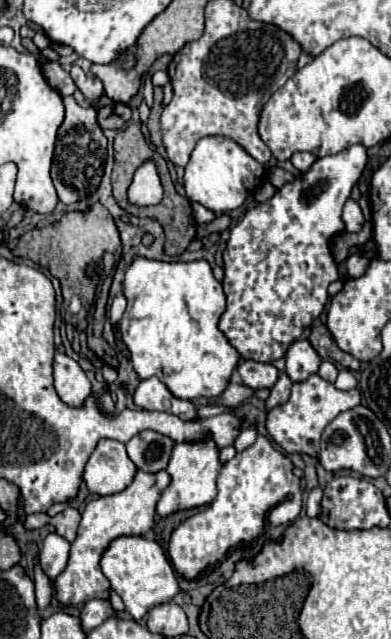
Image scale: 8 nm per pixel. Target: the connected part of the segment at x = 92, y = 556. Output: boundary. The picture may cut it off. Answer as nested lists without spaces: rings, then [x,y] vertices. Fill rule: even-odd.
[[[163,469],[157,473],[137,471],[133,483],[125,487],[121,493],[113,493],[107,497],[97,497],[87,503],[81,525],[77,531],[77,539],[71,545],[71,561],[67,563],[65,571],[55,579],[57,599],[63,605],[81,605],[89,599],[107,599],[109,597],[109,581],[105,575],[101,575],[99,559],[105,551],[105,547],[119,535],[147,535],[153,527],[155,517],[155,505],[161,497],[161,491],[171,483],[171,475]]]

